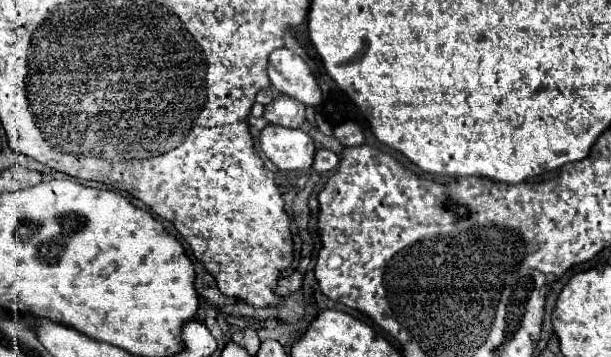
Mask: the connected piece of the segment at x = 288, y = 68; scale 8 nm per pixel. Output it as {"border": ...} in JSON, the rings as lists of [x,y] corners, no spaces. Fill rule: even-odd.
{"border":[[[275,49],[269,55],[269,79],[281,93],[315,107],[321,101],[321,91],[307,63],[291,49]]]}

